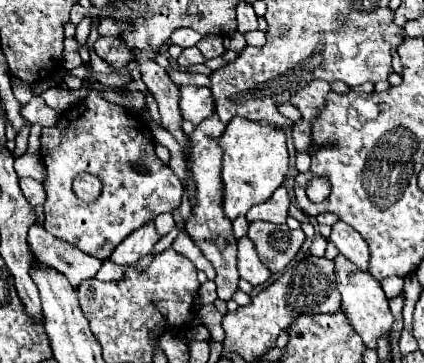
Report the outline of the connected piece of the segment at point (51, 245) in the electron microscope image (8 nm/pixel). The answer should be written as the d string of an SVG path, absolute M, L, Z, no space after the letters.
M33 225L29 229L27 245L39 263L45 263L51 269L63 273L73 287L79 287L83 281L93 279L103 263L97 257L89 257L77 247L67 245L67 241L53 237L41 225Z

